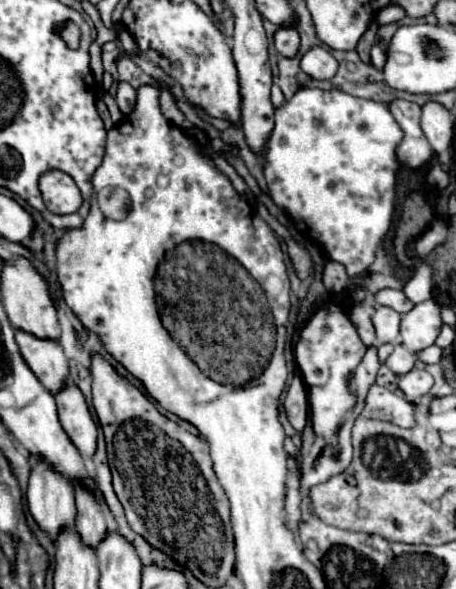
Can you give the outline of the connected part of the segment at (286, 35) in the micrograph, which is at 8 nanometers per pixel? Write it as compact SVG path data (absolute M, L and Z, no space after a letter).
M278 28L274 34L274 46L280 54L292 58L298 52L300 46L300 36L294 28Z

